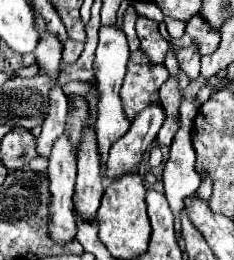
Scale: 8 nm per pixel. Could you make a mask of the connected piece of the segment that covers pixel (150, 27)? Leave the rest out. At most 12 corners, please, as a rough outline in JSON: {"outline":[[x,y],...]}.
{"outline":[[137,19],[141,49],[153,63],[163,63],[171,45],[157,21]]}

